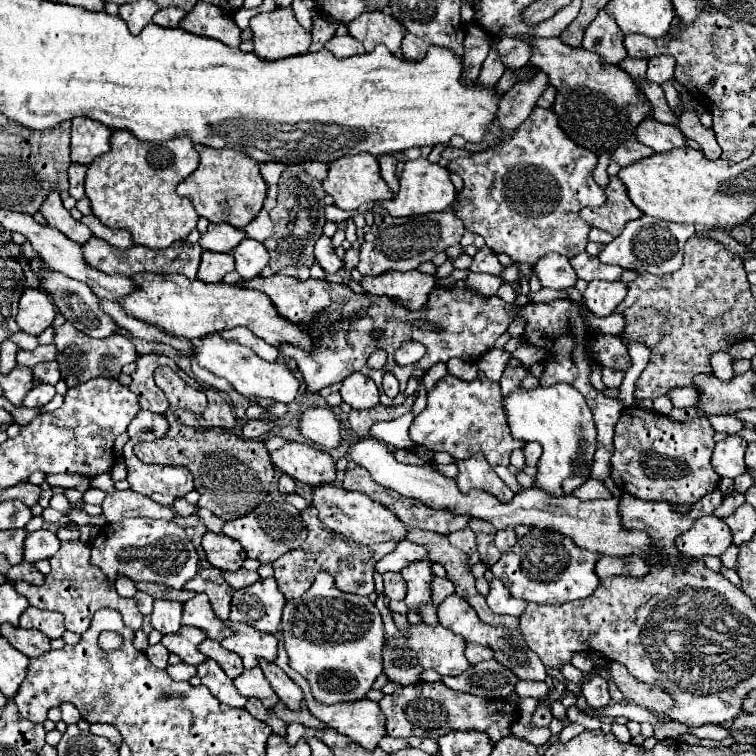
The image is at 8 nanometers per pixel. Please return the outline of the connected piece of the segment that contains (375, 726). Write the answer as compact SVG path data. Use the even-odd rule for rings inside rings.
M276 632L276 636L278 636L278 642L280 642L280 646L278 646L278 658L276 658L276 664L304 690L304 700L306 700L306 704L308 704L308 710L312 712L312 716L316 716L318 720L322 720L326 726L330 726L330 728L334 728L334 730L338 730L340 734L344 734L344 736L348 736L352 742L356 742L356 744L360 744L362 748L366 748L366 750L374 750L376 746L378 746L378 742L386 736L386 728L384 728L384 724L386 724L386 720L384 720L384 716L382 716L382 712L380 712L380 706L376 704L376 702L372 702L372 700L368 700L368 698L362 698L362 700L356 700L356 702L348 702L348 704L320 704L314 696L312 696L312 692L310 692L310 688L308 688L308 680L304 680L304 676L300 676L298 672L294 672L290 666L288 666L288 656L286 656L286 650L284 650L284 646L282 646L282 634L280 632Z

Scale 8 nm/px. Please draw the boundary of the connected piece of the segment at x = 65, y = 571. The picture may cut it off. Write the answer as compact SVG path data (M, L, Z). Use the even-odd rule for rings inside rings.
M82 540L62 542L62 548L56 552L56 556L50 558L50 564L52 564L52 570L46 576L42 586L34 586L34 584L20 580L14 584L14 588L18 594L26 596L32 606L42 608L42 610L62 612L66 618L66 630L82 634L90 626L94 612L102 610L102 608L118 610L124 618L124 624L130 626L132 630L138 630L142 626L142 614L140 614L136 602L132 598L122 598L116 592L114 584L108 584L108 580L104 580L104 576L100 576L100 568L92 568L88 544L84 544Z

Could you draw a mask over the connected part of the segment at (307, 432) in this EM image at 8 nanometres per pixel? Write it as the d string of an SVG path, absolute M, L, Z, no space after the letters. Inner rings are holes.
M312 408L312 410L304 412L300 416L298 428L300 428L302 436L320 444L320 448L326 452L336 448L338 442L342 440L336 414L330 412L328 408Z

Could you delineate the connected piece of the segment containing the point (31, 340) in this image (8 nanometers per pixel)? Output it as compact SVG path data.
M18 332L18 334L14 334L10 340L12 340L14 344L18 344L22 350L32 350L32 348L38 348L38 346L40 346L38 338L28 336L26 332Z

